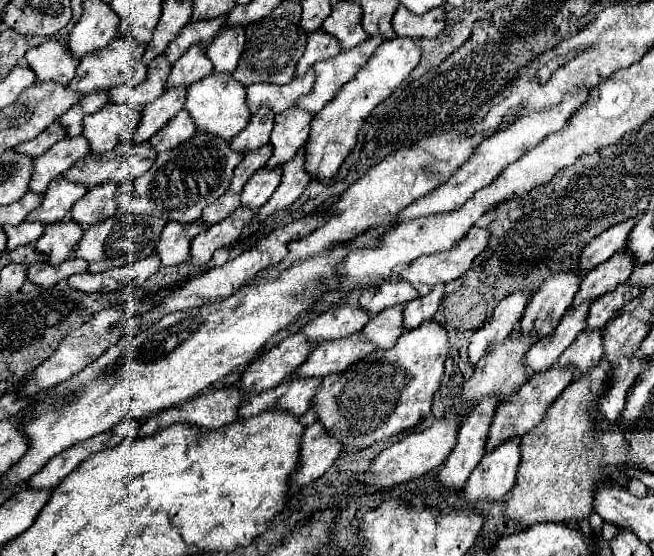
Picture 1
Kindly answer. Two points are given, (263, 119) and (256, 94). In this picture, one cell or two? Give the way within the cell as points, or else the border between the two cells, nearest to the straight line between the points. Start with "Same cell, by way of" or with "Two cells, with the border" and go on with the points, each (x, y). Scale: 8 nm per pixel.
Two cells, with the border (252, 114), (256, 113), (257, 109), (262, 108), (263, 105), (266, 105), (268, 108), (271, 108), (272, 112), (275, 113)

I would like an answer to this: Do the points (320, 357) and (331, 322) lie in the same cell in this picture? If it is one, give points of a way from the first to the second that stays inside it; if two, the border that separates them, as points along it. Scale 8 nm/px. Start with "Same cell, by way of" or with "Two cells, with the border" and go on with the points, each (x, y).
Two cells, with the border (313, 347), (317, 346), (319, 343), (322, 343), (323, 341), (343, 340), (343, 337), (354, 336), (354, 334), (361, 332)

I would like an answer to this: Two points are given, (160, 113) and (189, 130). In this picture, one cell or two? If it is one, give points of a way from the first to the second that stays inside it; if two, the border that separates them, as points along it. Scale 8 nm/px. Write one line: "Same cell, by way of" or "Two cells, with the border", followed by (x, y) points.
Two cells, with the border (149, 141), (151, 137), (155, 136), (155, 133), (164, 129), (167, 123), (184, 108)

